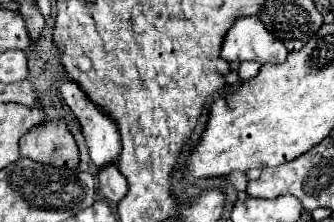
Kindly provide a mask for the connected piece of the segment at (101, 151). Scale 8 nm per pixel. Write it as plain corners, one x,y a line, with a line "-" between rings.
68,78
60,84
60,92
80,122
94,166
106,168
110,164
116,164
122,144
118,130
114,128
114,120
106,120
106,116
102,116
102,112
98,112
98,108
94,108
94,104
82,96
78,84
70,84

